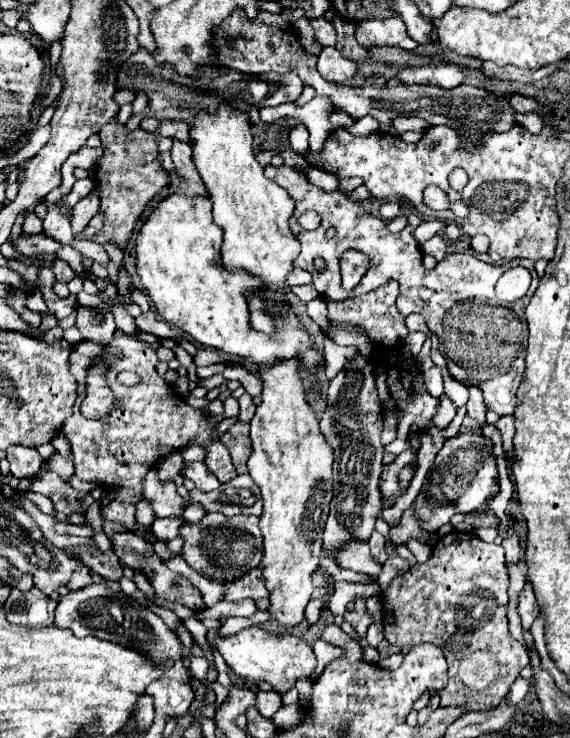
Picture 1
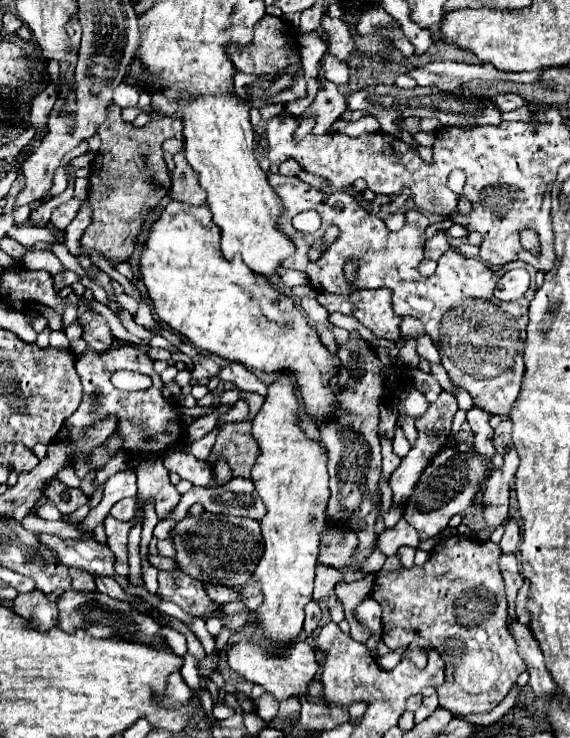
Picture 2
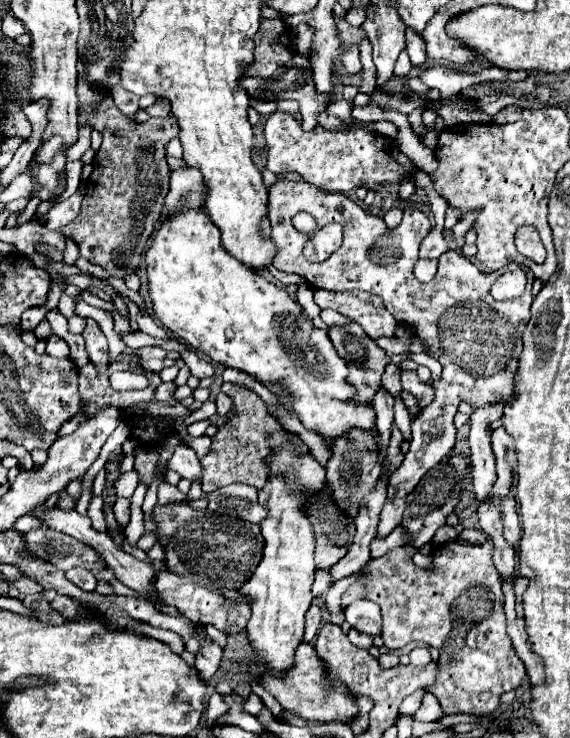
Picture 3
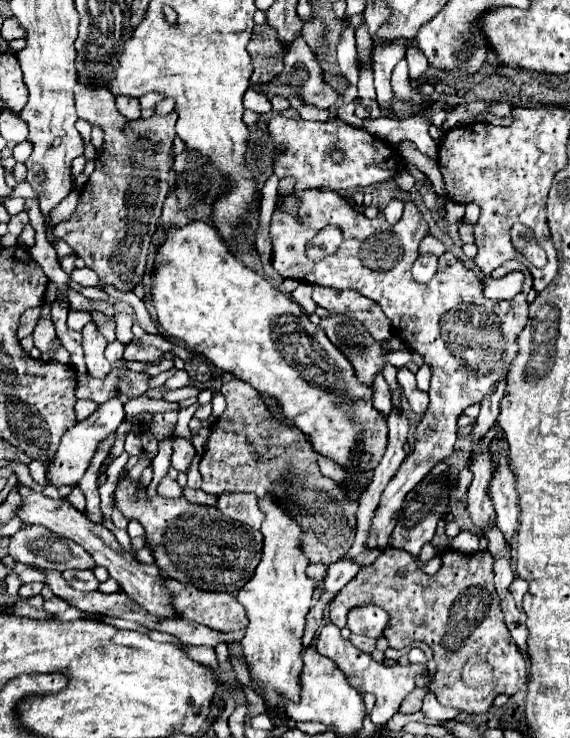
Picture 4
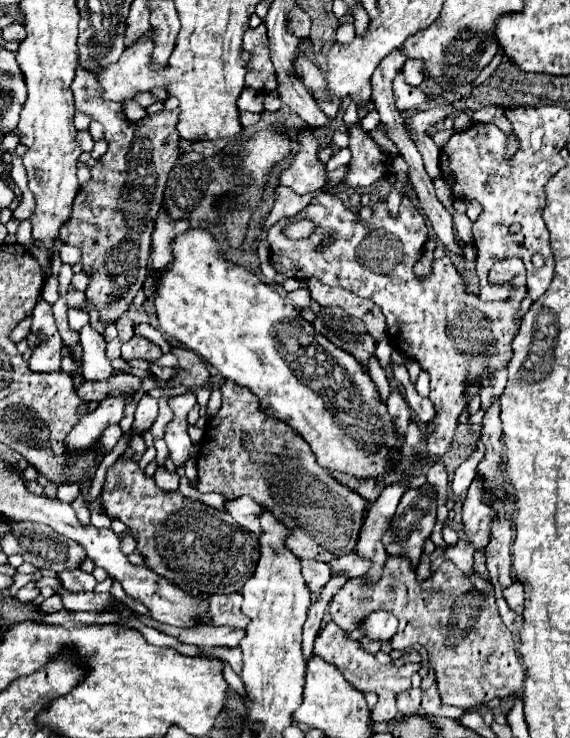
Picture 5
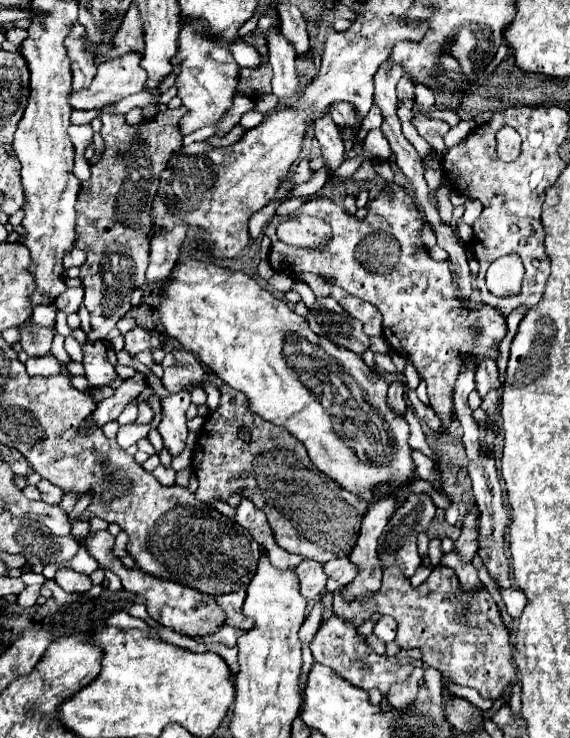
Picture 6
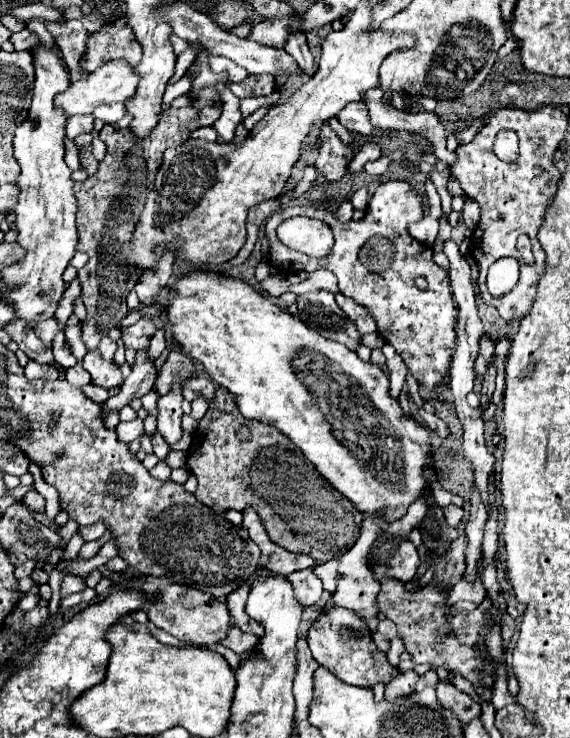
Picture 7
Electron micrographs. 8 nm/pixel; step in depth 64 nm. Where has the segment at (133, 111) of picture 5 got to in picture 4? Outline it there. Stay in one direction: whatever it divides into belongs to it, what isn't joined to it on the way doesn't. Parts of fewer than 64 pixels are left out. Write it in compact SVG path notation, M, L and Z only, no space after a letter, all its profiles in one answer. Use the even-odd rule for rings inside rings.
M118 94L115 101L116 108L118 108L126 118L132 118L132 120L138 120L138 118L140 118L140 104L138 104L138 98Z

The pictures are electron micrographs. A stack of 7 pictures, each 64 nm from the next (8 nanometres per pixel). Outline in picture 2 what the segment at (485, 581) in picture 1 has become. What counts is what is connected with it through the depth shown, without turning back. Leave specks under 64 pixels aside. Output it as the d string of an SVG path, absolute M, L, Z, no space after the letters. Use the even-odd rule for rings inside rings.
M460 534L448 536L434 546L428 564L424 566L407 569L397 560L396 555L387 557L382 569L376 573L376 584L370 592L370 598L378 600L382 606L382 618L384 618L382 640L386 642L388 648L392 650L406 648L416 638L440 652L442 660L446 662L446 684L440 686L438 698L440 698L440 706L448 708L454 714L494 710L506 698L508 690L516 684L520 672L526 670L526 662L522 660L522 656L518 656L516 640L506 624L508 612L506 612L504 578L498 566L500 556L502 556L502 548L494 542L480 542Z

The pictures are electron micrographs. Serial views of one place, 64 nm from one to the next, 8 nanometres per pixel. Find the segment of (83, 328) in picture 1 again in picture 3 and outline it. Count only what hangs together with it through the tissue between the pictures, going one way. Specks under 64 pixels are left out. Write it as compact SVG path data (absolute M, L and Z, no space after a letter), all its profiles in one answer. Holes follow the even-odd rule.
M86 318L86 328L82 332L84 340L86 340L86 352L88 358L98 366L98 370L102 372L106 368L108 360L108 340L104 336L104 332L100 330L98 322L92 318Z

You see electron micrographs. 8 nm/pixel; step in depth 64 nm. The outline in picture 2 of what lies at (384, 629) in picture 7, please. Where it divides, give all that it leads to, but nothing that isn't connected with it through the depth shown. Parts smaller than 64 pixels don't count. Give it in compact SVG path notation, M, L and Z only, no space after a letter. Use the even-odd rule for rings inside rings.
M366 598L355 609L354 614L364 626L368 626L372 632L380 632L382 630L382 618L380 618L380 604L376 604L376 600Z

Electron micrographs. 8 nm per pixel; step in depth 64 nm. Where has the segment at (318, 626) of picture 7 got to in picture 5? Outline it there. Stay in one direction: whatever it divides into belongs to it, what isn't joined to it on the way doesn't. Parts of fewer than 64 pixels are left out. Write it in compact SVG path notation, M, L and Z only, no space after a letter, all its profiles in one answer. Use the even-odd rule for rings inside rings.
M328 622L322 632L318 634L316 642L314 642L314 654L322 656L326 662L332 662L340 668L340 672L344 674L344 678L360 692L376 692L378 694L378 704L374 706L372 710L372 720L374 722L386 722L386 720L392 720L394 716L398 716L398 710L396 710L396 696L400 692L406 692L412 688L412 674L420 670L420 664L402 664L400 668L396 666L390 666L390 664L378 664L376 658L368 652L364 652L360 648L360 644L356 640L350 640L346 638L346 632L340 630L334 622Z

